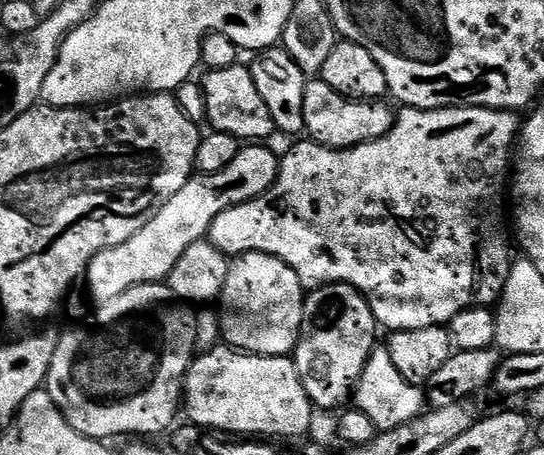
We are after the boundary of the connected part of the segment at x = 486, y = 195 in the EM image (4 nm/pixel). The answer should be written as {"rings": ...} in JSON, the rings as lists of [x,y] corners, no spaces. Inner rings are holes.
{"rings":[[[469,105],[463,107],[453,107],[450,109],[409,109],[407,107],[401,108],[395,114],[390,131],[386,135],[382,135],[373,141],[367,141],[361,145],[355,145],[352,149],[331,149],[325,145],[317,145],[311,139],[301,140],[294,147],[294,151],[290,151],[290,155],[286,155],[280,162],[280,170],[276,176],[276,182],[268,188],[262,195],[258,195],[254,199],[250,199],[246,203],[242,203],[238,207],[230,207],[226,211],[222,211],[222,215],[218,215],[218,219],[214,219],[214,223],[208,228],[207,240],[214,243],[214,247],[218,247],[218,251],[227,253],[229,258],[235,259],[242,256],[243,253],[269,253],[278,259],[282,259],[282,263],[286,263],[286,267],[290,267],[298,275],[298,279],[302,283],[302,287],[306,291],[314,289],[321,289],[323,285],[329,283],[339,283],[341,285],[353,285],[355,289],[364,294],[368,298],[368,306],[372,308],[372,313],[376,317],[377,322],[381,326],[385,325],[385,330],[395,331],[397,329],[417,329],[418,327],[434,327],[435,325],[447,326],[450,321],[454,319],[460,312],[467,309],[474,309],[478,307],[492,307],[500,300],[500,293],[506,287],[506,279],[512,270],[512,262],[514,254],[512,249],[508,246],[508,237],[510,241],[510,229],[504,226],[504,201],[506,205],[506,190],[510,185],[510,166],[514,161],[513,146],[517,144],[518,134],[522,129],[522,121],[515,112],[507,109],[483,109],[482,107],[470,107]]]}

